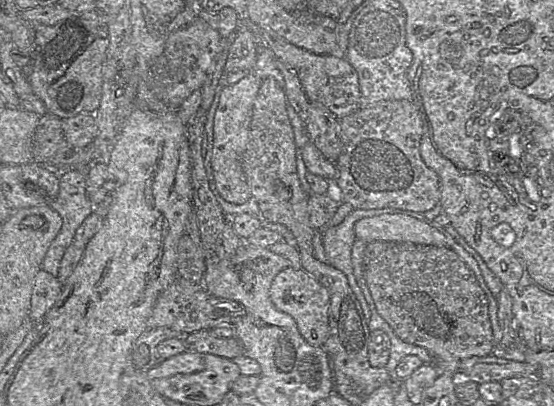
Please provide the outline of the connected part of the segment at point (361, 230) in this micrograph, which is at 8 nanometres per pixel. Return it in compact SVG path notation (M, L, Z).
M381 214L372 217L365 217L358 220L354 227L356 239L369 244L375 240L394 241L394 242L410 242L417 245L445 247L454 251L476 276L481 288L485 287L481 272L476 262L471 259L471 254L467 254L463 247L446 231L444 227L429 220L428 223L406 214Z

